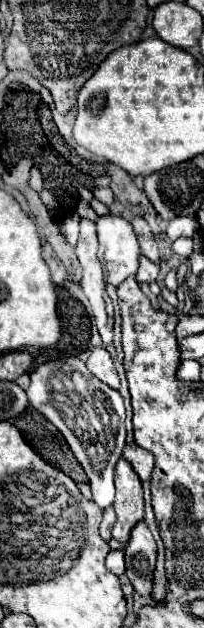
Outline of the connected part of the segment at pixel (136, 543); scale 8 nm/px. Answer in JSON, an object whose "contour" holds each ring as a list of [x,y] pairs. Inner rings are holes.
{"contour":[[[145,520],[133,528],[131,540],[125,548],[125,560],[127,560],[127,572],[125,574],[131,580],[135,592],[149,598],[151,590],[153,590],[157,544],[155,544]]]}

